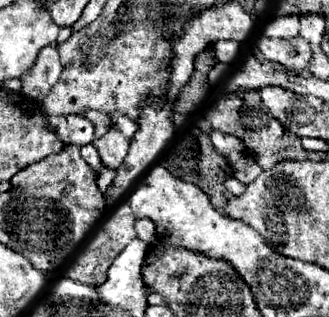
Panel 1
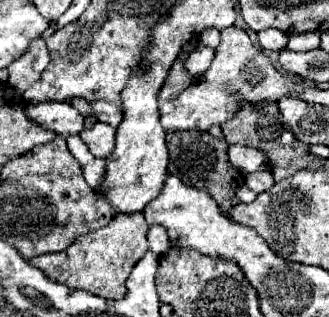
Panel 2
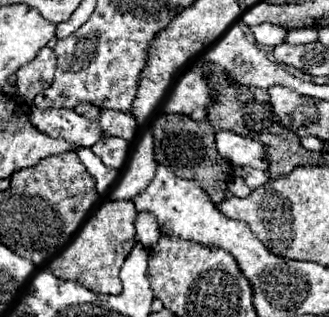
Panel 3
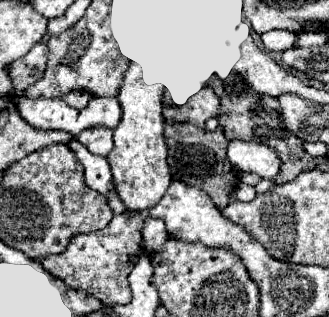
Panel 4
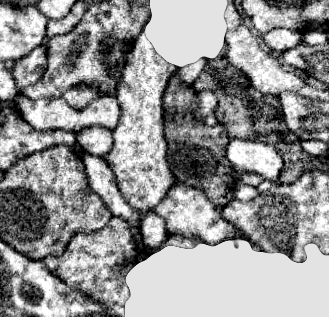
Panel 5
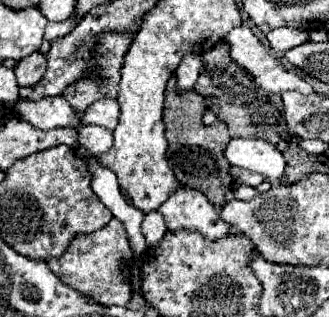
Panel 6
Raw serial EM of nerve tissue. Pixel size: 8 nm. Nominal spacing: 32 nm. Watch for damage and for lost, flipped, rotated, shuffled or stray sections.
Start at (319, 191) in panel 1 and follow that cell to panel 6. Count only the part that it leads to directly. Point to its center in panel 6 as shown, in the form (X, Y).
(322, 221)

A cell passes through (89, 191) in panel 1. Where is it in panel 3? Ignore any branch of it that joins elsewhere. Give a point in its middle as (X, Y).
(52, 213)

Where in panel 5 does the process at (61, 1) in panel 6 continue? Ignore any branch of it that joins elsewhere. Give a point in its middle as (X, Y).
(54, 5)

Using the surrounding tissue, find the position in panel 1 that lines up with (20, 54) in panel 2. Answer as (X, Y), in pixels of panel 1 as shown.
(32, 63)

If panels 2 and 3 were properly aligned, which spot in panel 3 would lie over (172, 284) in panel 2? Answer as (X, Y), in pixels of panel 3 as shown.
(165, 277)

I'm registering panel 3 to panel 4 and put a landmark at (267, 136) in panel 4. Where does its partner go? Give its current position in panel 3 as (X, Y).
(257, 127)

